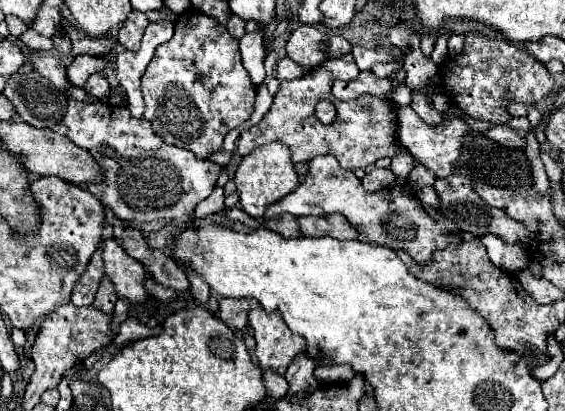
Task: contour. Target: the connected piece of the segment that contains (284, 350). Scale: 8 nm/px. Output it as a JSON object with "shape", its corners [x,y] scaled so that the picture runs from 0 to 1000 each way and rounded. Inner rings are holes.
{"shape":[[[455,735],[444,740],[441,754],[441,793],[451,818],[451,866],[458,871],[458,891],[480,895],[494,910],[504,910],[508,891],[529,856],[540,856],[543,837],[529,813],[519,813],[501,783],[494,759],[469,759]]]}

